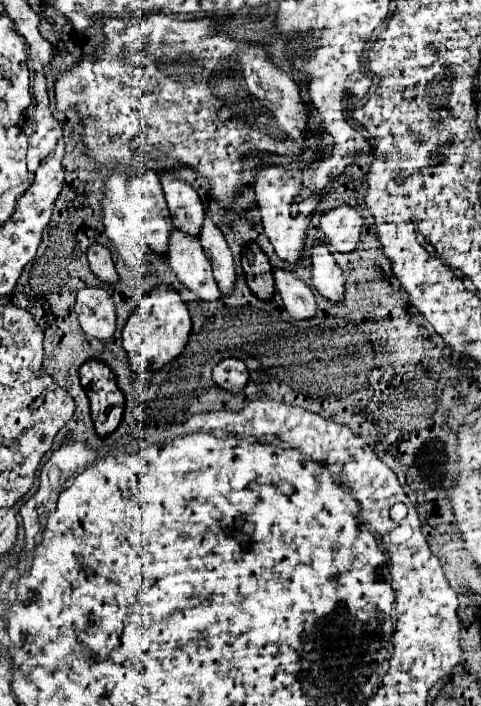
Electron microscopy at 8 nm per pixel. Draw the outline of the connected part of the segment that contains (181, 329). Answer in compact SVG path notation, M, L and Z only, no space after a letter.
M158 284L156 288L146 292L140 300L140 306L132 310L122 330L122 346L130 358L132 368L136 372L162 368L166 362L170 362L184 350L190 328L192 328L190 312L180 292L166 284Z

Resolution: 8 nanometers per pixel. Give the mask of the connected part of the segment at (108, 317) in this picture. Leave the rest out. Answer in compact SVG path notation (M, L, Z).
M86 286L78 290L74 306L80 326L88 336L108 340L116 330L114 300L108 290L100 286Z

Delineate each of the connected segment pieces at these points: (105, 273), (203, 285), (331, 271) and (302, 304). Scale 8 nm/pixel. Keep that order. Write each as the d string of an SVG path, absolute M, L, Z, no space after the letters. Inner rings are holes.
M94 242L88 248L88 262L90 262L90 270L106 284L114 284L118 280L116 270L114 270L114 260L112 260L112 252L100 244Z
M178 230L170 232L170 248L166 252L166 258L172 270L178 274L178 280L200 300L220 298L210 262L206 260L200 242L194 240L194 236L186 236L186 232Z
M316 242L310 248L310 254L312 254L310 256L310 260L312 260L312 286L328 300L340 302L342 292L344 292L344 278L342 278L340 266L336 264L328 246L324 242Z
M272 268L272 274L274 274L274 286L280 292L282 302L292 318L304 320L316 314L314 292L302 278L298 278L294 270Z

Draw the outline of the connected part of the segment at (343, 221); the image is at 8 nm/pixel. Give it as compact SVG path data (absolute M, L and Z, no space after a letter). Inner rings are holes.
M338 204L320 214L320 228L338 252L350 252L356 248L362 226L364 218L348 204Z

